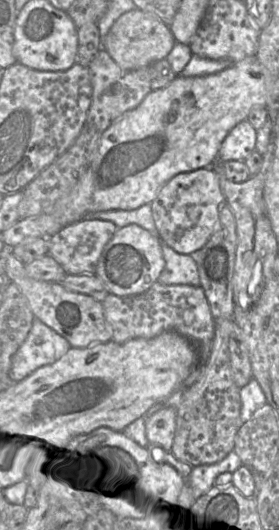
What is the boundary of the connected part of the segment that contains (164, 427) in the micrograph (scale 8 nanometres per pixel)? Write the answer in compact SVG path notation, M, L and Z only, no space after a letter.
M169 406L156 411L145 420L146 437L150 444L171 451L176 431L176 409Z

